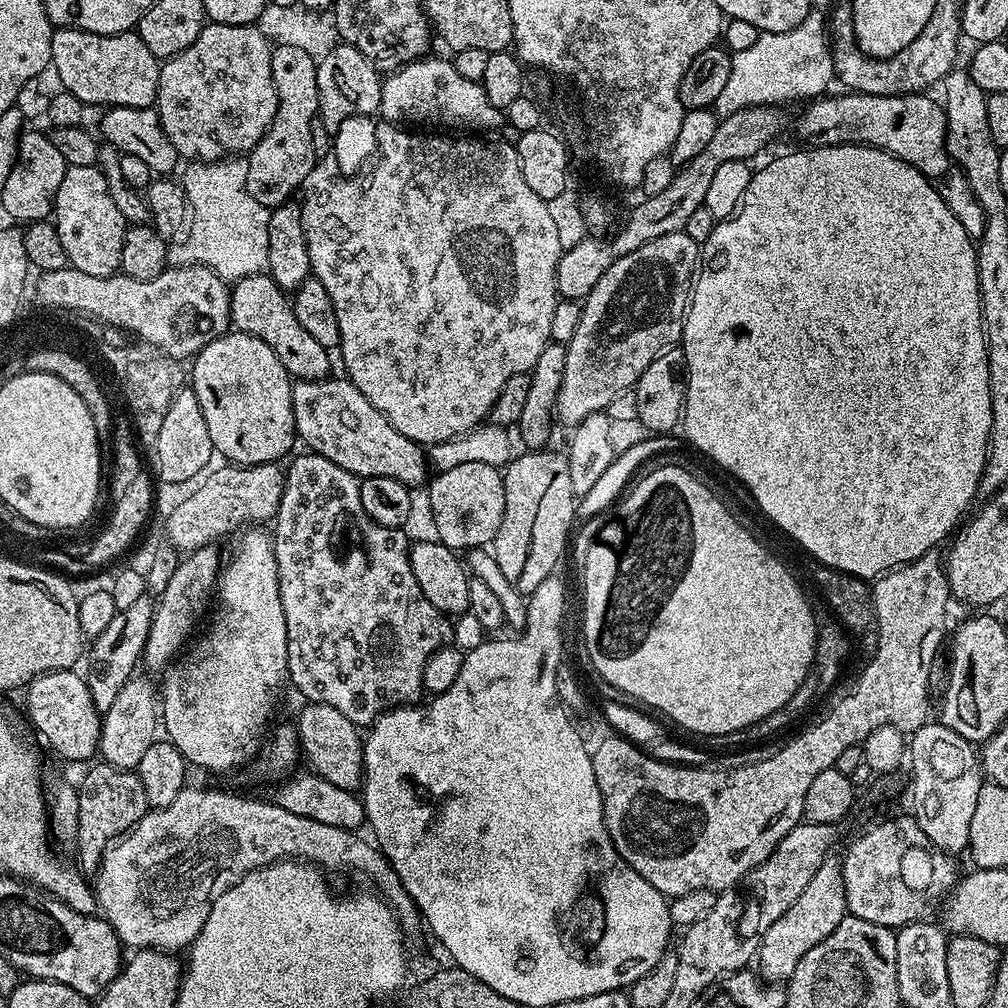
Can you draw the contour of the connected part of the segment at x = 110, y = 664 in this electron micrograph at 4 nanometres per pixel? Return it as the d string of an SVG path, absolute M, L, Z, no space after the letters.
M145 594L135 600L125 612L117 611L114 619L107 624L106 630L102 630L102 634L98 634L91 641L86 652L86 679L90 694L94 698L94 706L101 714L110 709L114 698L121 693L122 686L137 671L136 663L139 665L144 655L146 638L150 634L150 622L154 618L155 609L153 597Z

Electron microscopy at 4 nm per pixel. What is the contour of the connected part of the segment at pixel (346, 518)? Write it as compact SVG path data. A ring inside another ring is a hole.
M305 451L305 456L300 456L292 465L287 465L286 475L284 478L284 493L282 494L282 502L278 506L274 517L274 525L276 529L270 532L273 546L274 558L277 559L277 576L278 590L281 592L282 609L286 616L286 638L288 639L288 677L290 684L297 688L305 697L305 701L314 703L325 703L326 706L334 706L339 713L344 714L350 722L357 726L371 725L373 720L378 719L383 712L389 708L399 708L405 704L415 704L421 699L420 691L424 688L424 667L428 664L428 659L435 654L439 648L444 648L452 640L452 632L454 633L454 624L449 617L444 615L442 610L438 610L438 606L434 606L426 599L426 594L422 594L422 586L418 586L418 578L414 578L414 570L410 568L410 539L408 540L407 531L404 528L387 528L386 526L378 526L378 522L374 522L374 518L370 518L370 514L366 514L366 510L362 510L362 490L360 489L361 477L350 474L346 470L342 470L342 466L338 466L334 462L330 462L330 458L322 458L317 452Z

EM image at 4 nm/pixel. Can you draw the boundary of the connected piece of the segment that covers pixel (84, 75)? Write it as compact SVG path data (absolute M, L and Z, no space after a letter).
M56 28L52 34L52 63L51 67L56 68L56 76L60 79L59 87L65 92L74 94L74 98L82 98L82 102L94 104L97 106L107 106L108 108L150 108L155 105L156 91L158 90L158 78L160 77L161 61L156 59L154 54L150 54L150 49L146 46L146 42L142 42L139 31L119 32L118 34L110 34L103 36L102 34L90 34L81 28Z

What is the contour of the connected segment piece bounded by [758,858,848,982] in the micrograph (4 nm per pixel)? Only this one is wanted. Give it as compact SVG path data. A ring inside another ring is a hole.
M829 858L818 866L818 874L810 878L806 890L798 894L794 906L790 906L790 910L786 910L786 914L782 914L782 918L778 918L770 930L766 930L758 953L759 975L768 982L787 982L798 962L806 958L806 950L814 950L818 942L830 938L830 934L838 930L838 922L842 922L847 915L842 864L839 859Z

